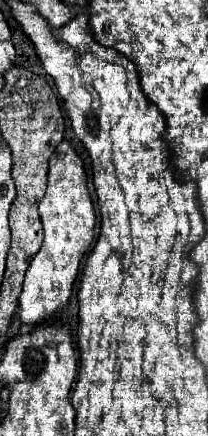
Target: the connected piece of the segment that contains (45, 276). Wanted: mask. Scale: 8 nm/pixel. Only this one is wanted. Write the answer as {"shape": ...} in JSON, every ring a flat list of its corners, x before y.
{"shape":[[62,140,50,156,48,190,40,202,40,220,44,228,44,242,26,270,24,290,20,294,20,320,28,326,50,320,68,304,80,260,94,240,96,214,88,192,84,162,68,140]]}

